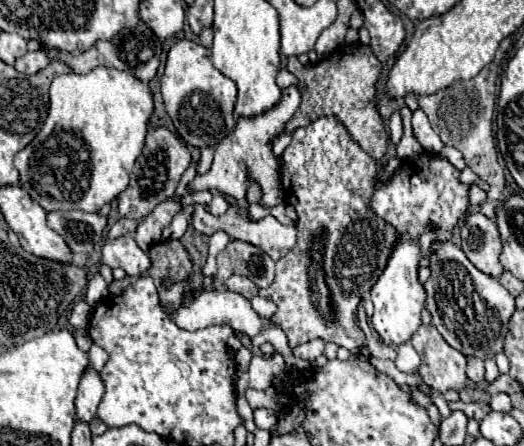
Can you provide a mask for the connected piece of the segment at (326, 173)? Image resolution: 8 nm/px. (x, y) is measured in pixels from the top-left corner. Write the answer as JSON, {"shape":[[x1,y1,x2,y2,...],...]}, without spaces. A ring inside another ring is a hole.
{"shape":[[327,116,305,128,297,128,283,152,281,186,285,200,295,206,299,216,297,244,277,262,275,282,267,290,259,290,259,296,271,298,277,304,277,314,271,320,287,334,291,348,321,338,327,344,333,342,339,348,347,348,357,358,363,356,365,334,357,324,359,296,379,278,397,240,395,230,367,206,375,188,373,178,377,176,377,168,377,162,349,140,343,124],[313,264,321,266,331,292,331,320,313,302]]}

